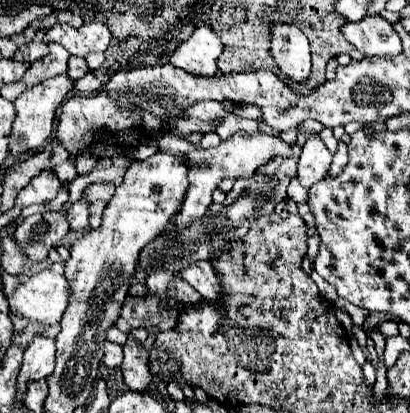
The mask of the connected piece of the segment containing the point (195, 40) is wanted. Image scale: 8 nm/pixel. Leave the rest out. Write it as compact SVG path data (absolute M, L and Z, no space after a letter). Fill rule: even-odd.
M200 26L190 38L178 44L170 56L170 64L194 76L210 76L218 72L216 60L220 54L222 42L218 36L210 30L210 26Z

